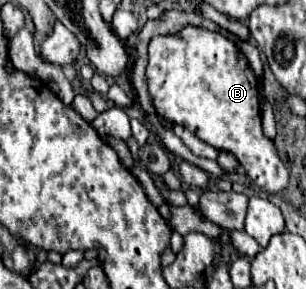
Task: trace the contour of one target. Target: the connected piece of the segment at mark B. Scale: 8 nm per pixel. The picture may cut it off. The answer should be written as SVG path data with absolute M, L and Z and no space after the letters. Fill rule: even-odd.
M188 25L176 35L154 37L148 55L148 89L158 115L184 125L204 143L234 153L260 189L280 193L288 185L288 169L278 159L274 143L262 135L258 78L234 41Z

